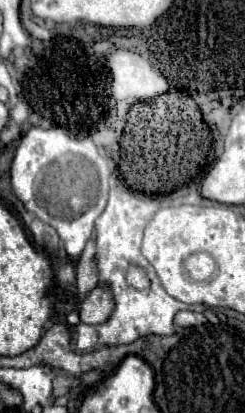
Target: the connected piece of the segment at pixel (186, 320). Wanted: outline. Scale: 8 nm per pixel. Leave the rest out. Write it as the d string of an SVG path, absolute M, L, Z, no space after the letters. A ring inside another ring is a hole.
M187 310L187 312L179 312L175 322L177 322L177 326L199 326L199 324L205 324L207 318L203 314L199 314L199 312Z

